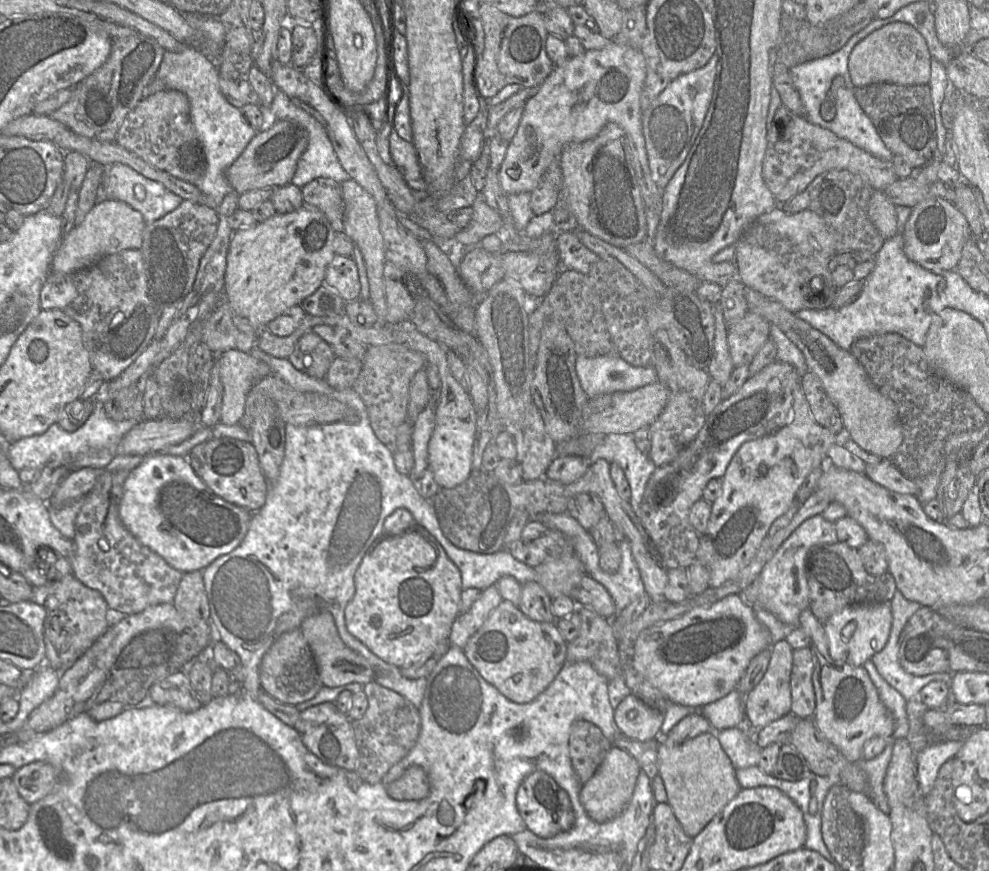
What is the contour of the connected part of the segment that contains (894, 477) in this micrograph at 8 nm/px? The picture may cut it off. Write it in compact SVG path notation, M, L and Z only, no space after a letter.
M882 459L877 464L867 464L865 474L880 486L896 493L917 496L916 482L905 477L890 459Z

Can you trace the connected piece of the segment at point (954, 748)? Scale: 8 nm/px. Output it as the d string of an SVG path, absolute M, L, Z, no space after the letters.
M940 741L929 744L916 757L916 777L923 796L933 788L940 767L954 758L964 741Z

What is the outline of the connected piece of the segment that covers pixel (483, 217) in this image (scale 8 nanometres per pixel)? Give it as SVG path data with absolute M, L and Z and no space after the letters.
M482 192L471 206L473 216L470 223L461 229L454 238L462 244L478 244L484 237L496 234L502 226L502 218L485 201Z

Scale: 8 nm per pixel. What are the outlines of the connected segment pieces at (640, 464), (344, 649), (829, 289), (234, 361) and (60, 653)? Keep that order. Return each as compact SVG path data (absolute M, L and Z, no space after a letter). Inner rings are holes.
M633 433L607 434L588 457L588 462L591 465L599 459L621 467L630 486L629 504L637 515L647 482L656 465L637 448Z
M321 610L306 617L300 629L313 654L323 686L333 688L350 683L366 684L373 681L374 671L369 662L350 649L340 638L334 618L327 610Z
M773 208L756 218L742 233L735 245L734 263L738 278L745 286L778 301L795 313L802 309L831 307L839 288L832 281L828 263L836 253L834 232L818 214L811 210L788 214L782 209ZM819 277L826 286L825 298L818 288Z
M226 350L217 354L215 362L223 385L220 422L238 424L244 414L245 402L250 389L262 378L271 375L271 368L254 358L250 352Z
M73 573L58 581L33 587L31 602L46 609L44 621L45 662L57 672L63 672L74 663L107 631L109 607L102 594L81 583Z

